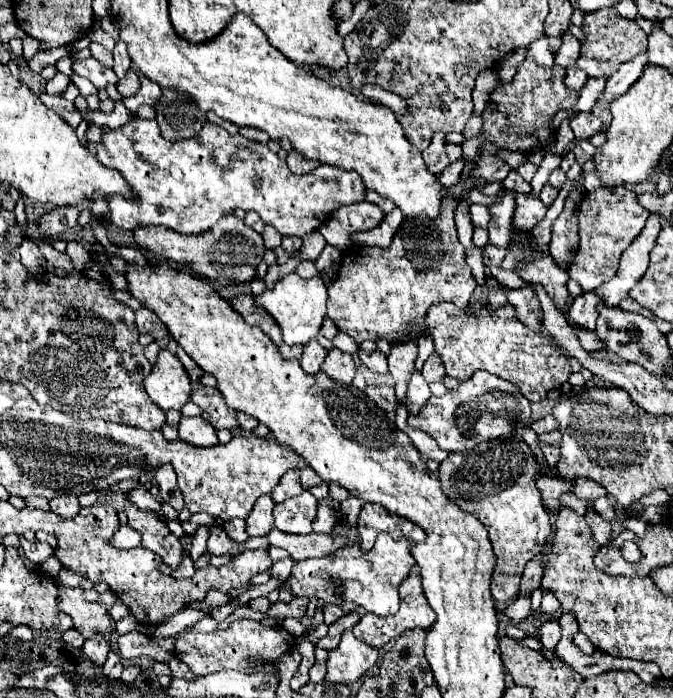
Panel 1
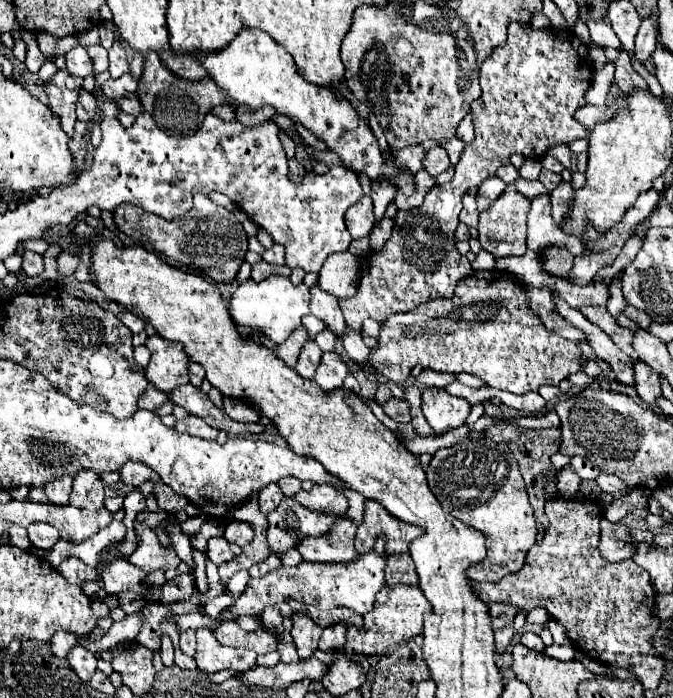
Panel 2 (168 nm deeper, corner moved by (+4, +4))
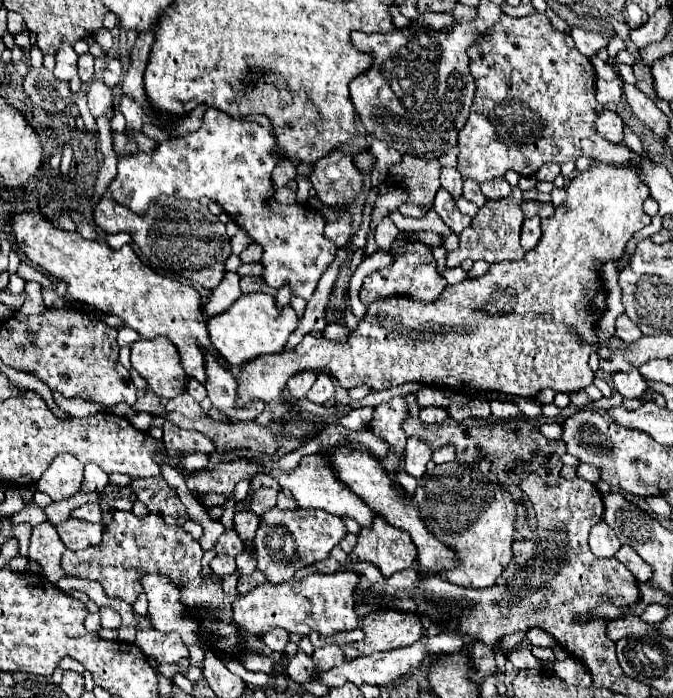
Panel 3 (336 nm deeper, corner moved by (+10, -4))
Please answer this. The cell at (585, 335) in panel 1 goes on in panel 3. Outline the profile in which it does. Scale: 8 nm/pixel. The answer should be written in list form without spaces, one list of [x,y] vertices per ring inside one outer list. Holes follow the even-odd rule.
[[[637,369],[627,373],[615,373],[613,383],[615,383],[615,391],[619,391],[627,399],[641,399],[649,389],[647,381],[639,375]]]

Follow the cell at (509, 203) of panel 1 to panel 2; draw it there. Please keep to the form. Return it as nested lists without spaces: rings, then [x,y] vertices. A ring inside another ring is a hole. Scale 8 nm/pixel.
[[[493,177],[489,181],[483,181],[479,185],[479,191],[477,191],[477,197],[475,197],[479,211],[483,211],[489,205],[493,205],[493,201],[505,191],[505,187],[507,187],[507,183],[505,181],[499,181],[499,177]]]

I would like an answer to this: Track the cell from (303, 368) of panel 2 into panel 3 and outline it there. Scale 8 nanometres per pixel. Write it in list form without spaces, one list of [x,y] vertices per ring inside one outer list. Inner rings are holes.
[[[315,371],[297,373],[297,375],[293,375],[293,377],[289,379],[287,389],[289,389],[289,393],[291,393],[293,397],[301,399],[301,397],[305,397],[305,393],[311,389],[311,385],[315,383],[315,379],[317,379],[317,373],[315,373]]]

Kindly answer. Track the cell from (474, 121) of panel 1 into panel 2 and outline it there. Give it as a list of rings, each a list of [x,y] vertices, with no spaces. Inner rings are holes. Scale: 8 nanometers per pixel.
[[[455,135],[451,141],[445,141],[445,143],[443,143],[443,147],[445,147],[445,149],[447,149],[447,153],[449,153],[451,165],[455,165],[455,163],[459,161],[459,157],[461,157],[461,151],[463,151],[465,143],[463,143],[463,139],[459,139],[459,137]]]

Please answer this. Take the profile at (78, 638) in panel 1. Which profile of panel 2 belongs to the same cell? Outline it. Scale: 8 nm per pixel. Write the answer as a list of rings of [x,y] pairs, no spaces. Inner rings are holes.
[[[59,631],[59,633],[55,633],[55,637],[51,639],[51,651],[53,651],[55,655],[59,655],[59,657],[65,657],[65,655],[69,653],[69,649],[73,649],[73,647],[77,645],[79,639],[91,639],[91,641],[93,641],[95,635],[89,633],[87,637],[75,637],[73,633]]]

